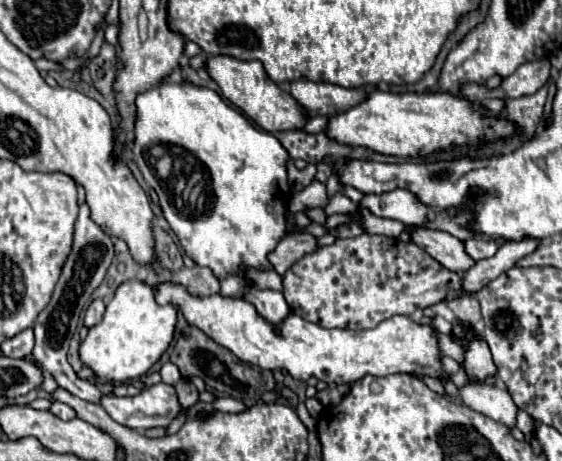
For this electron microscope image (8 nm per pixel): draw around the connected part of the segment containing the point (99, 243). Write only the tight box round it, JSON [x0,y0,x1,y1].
[32,204,114,404]

